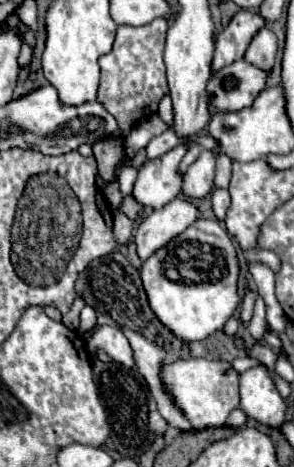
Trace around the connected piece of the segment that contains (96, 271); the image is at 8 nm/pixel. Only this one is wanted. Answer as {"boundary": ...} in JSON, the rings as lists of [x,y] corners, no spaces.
{"boundary":[[[113,251],[113,253],[105,255],[105,257],[99,257],[99,259],[91,261],[89,267],[79,275],[75,289],[77,289],[77,295],[83,297],[83,301],[97,311],[97,325],[101,325],[101,323],[115,325],[129,339],[131,349],[133,349],[135,365],[137,365],[139,373],[145,377],[145,381],[147,381],[147,385],[149,385],[149,389],[151,389],[151,393],[153,393],[153,397],[157,401],[157,407],[159,407],[159,413],[163,415],[163,419],[169,425],[173,425],[173,427],[177,427],[181,431],[191,429],[191,423],[173,405],[171,395],[167,393],[167,389],[159,381],[159,367],[163,363],[171,363],[171,361],[189,357],[189,349],[151,311],[151,307],[147,303],[145,289],[141,285],[139,271],[129,263],[129,259],[125,255],[121,255],[119,251]]]}

